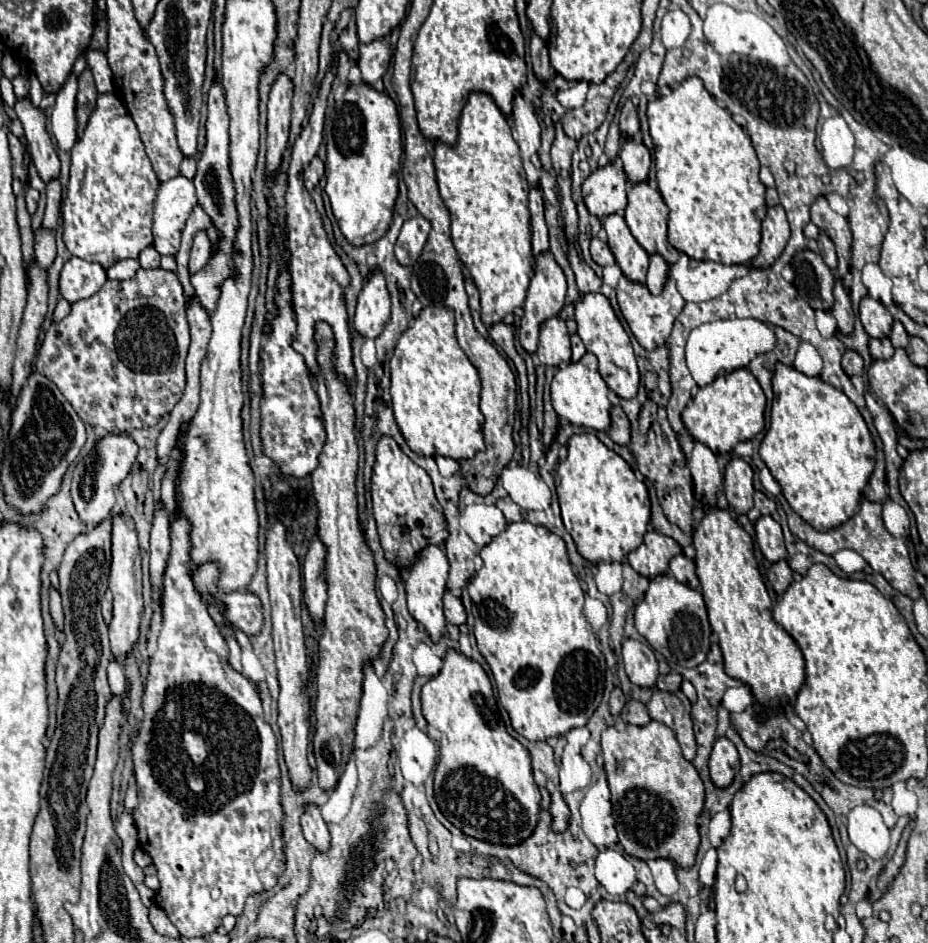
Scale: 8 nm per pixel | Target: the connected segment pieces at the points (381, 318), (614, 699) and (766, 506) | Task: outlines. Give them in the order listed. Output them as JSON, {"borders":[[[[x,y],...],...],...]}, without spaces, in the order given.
{"borders":[[[[373,274],[365,280],[365,288],[357,300],[353,316],[353,330],[363,338],[375,340],[391,316],[391,300],[383,274]]],[[[615,688],[615,690],[611,692],[611,698],[609,698],[609,710],[611,710],[611,716],[617,718],[617,716],[621,714],[623,706],[625,706],[625,696],[623,696],[623,692],[621,692],[619,688]]],[[[755,492],[755,506],[749,510],[749,520],[755,522],[759,516],[765,516],[765,514],[773,514],[775,512],[775,502],[769,500],[763,492]]]]}

